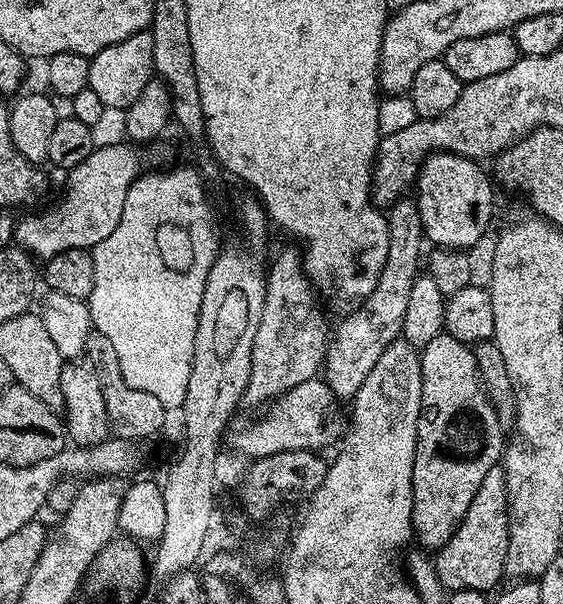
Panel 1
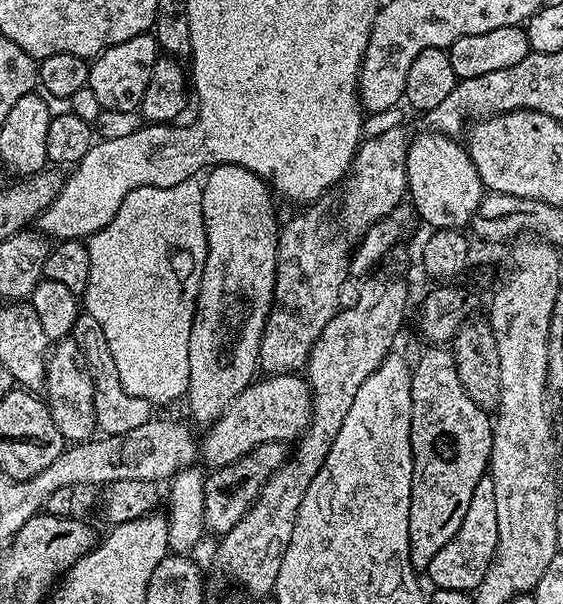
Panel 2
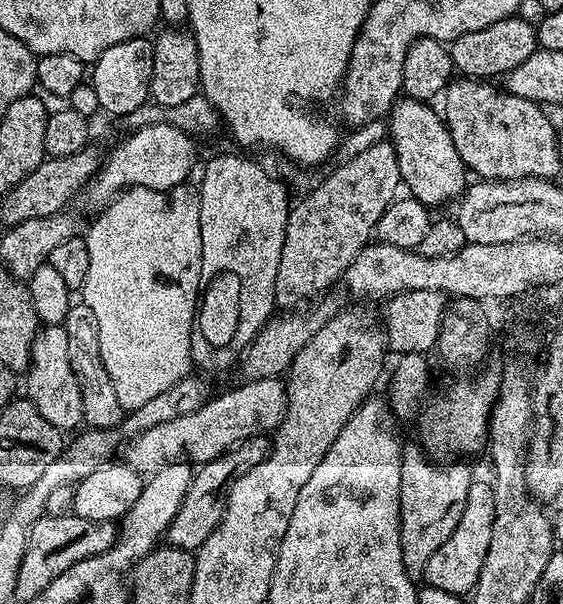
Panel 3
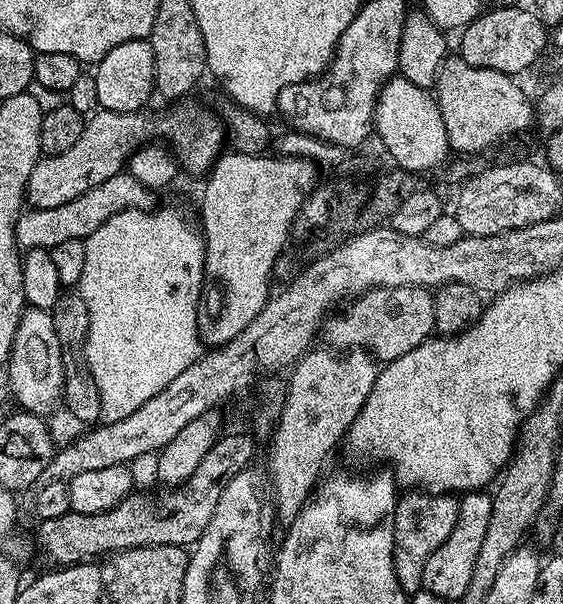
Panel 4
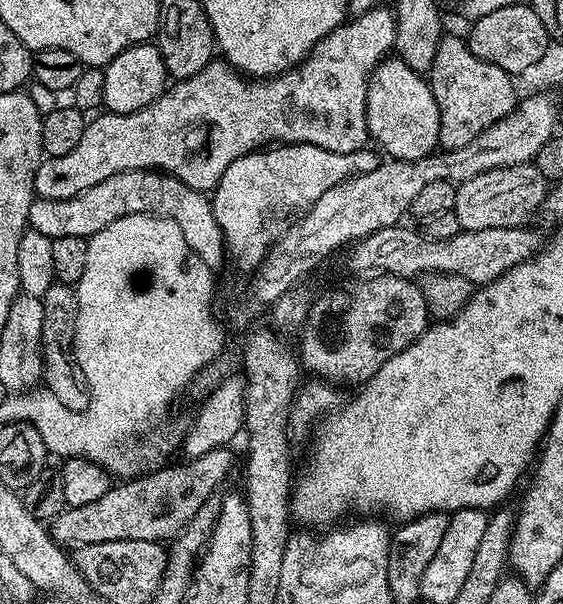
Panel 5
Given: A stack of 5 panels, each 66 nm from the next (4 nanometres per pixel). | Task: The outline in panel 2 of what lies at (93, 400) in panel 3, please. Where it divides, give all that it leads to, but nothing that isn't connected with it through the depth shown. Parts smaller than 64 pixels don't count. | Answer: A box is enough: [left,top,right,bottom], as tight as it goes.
[70,310,154,435]

